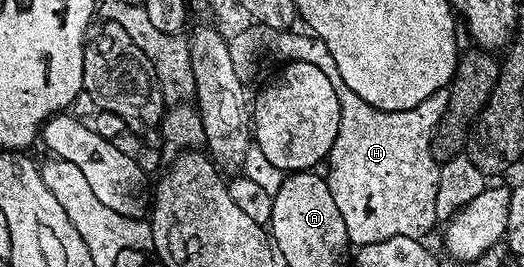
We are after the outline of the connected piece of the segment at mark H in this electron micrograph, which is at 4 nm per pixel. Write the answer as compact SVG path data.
M251 26L236 39L230 40L231 56L235 66L246 69L255 59L255 54L262 47L271 47L271 51L282 61L305 61L317 65L325 77L337 89L337 101L341 105L341 121L337 129L337 137L333 141L333 149L325 160L325 178L329 192L333 195L341 218L345 221L347 238L356 248L373 245L377 241L389 241L393 237L409 237L422 240L437 226L437 185L439 184L440 164L435 162L431 152L431 144L437 135L437 128L442 124L443 114L449 105L450 90L444 89L433 93L433 97L425 97L421 105L408 111L382 111L357 97L345 81L341 81L341 73L333 61L333 53L329 53L329 45L310 34L298 35L298 30L274 31L268 27Z

